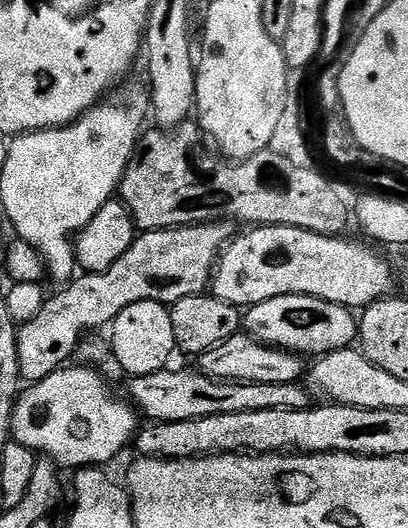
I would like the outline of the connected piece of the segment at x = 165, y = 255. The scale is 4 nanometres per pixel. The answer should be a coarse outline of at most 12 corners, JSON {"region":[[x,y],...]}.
{"region":[[231,223],[139,233],[99,274],[51,293],[18,332],[44,380],[144,300],[205,294]]}

